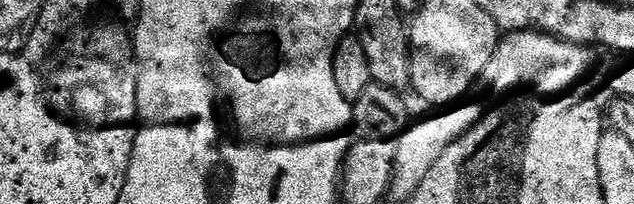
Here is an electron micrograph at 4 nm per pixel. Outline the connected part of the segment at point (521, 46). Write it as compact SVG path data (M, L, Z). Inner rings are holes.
M509 32L496 46L486 71L482 71L478 89L492 97L504 97L515 89L537 89L540 95L564 95L588 73L592 57L587 48L560 41L549 33Z

